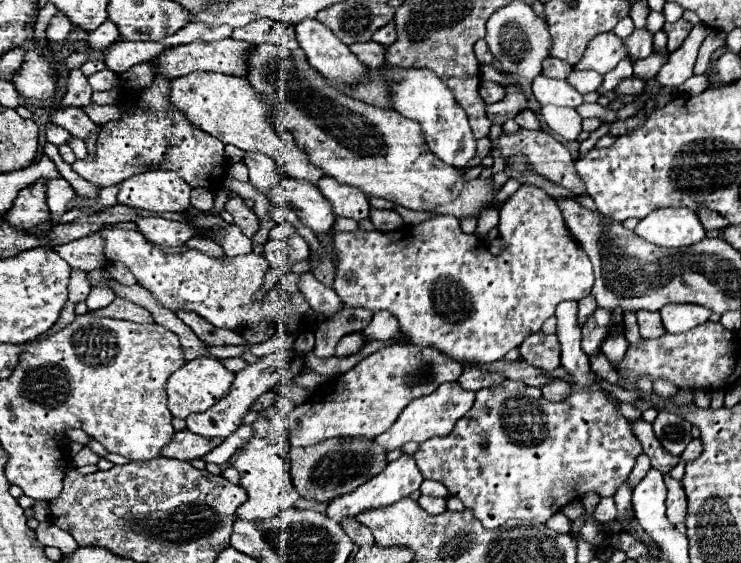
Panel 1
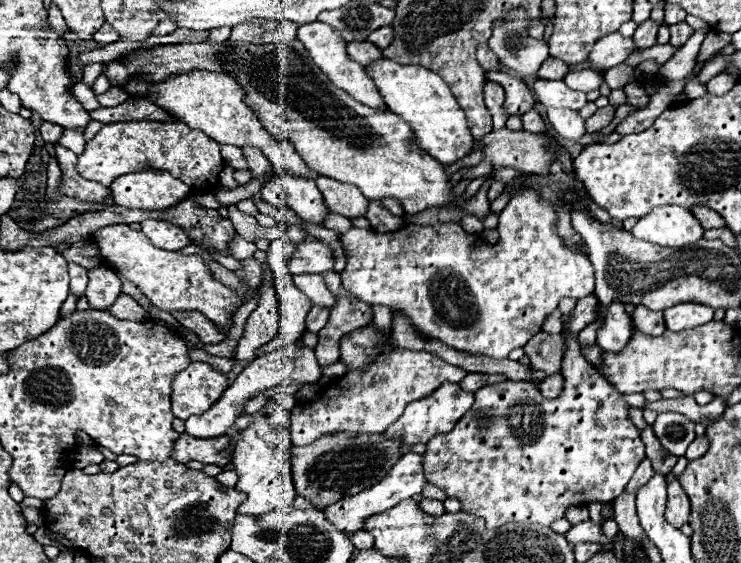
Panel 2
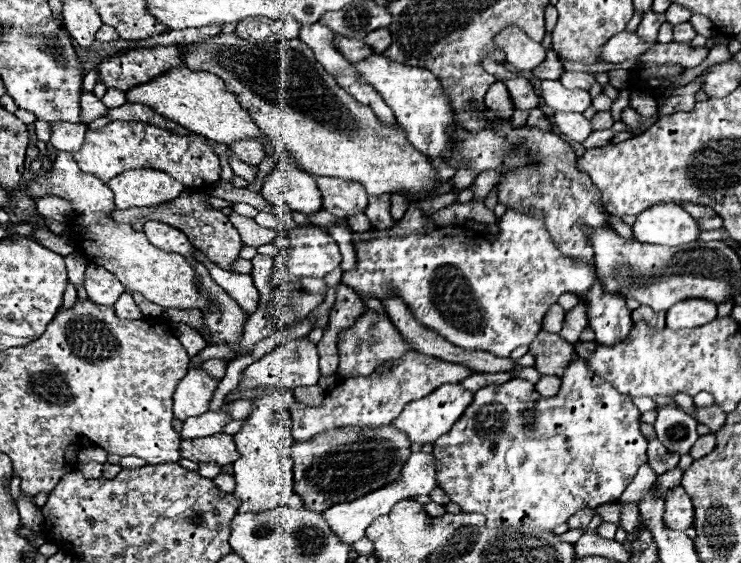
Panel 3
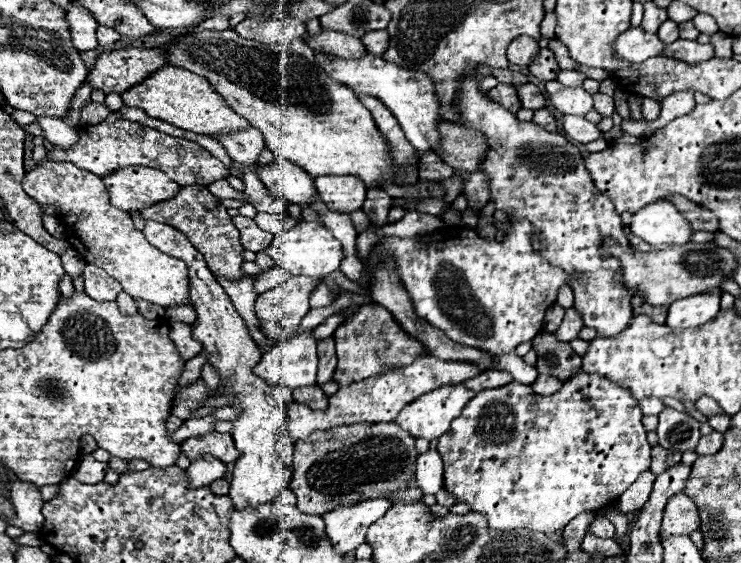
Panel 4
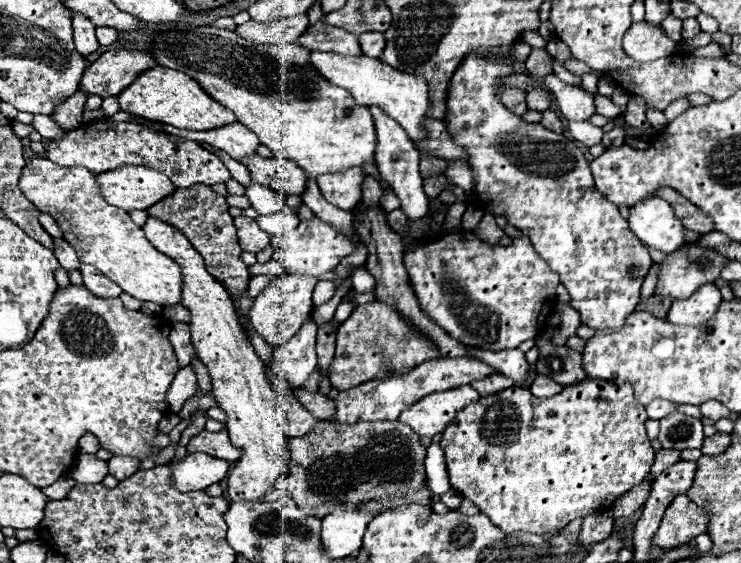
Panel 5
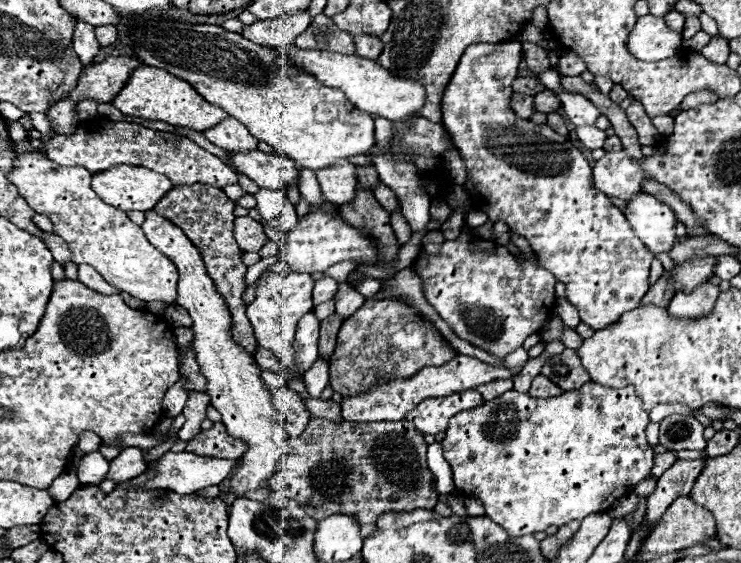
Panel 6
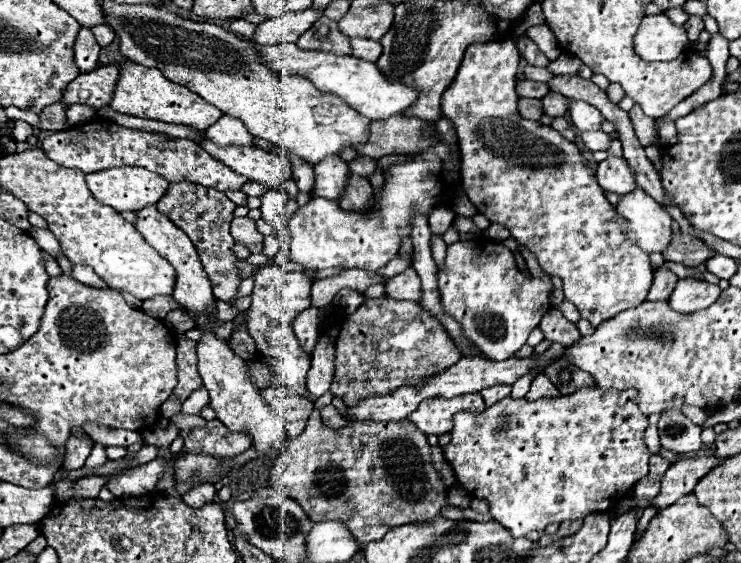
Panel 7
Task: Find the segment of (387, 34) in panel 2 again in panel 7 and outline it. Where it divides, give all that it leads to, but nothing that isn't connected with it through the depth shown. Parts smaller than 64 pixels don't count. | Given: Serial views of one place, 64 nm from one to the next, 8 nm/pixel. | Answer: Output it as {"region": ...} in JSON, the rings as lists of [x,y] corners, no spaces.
{"region":[[[350,38],[350,46],[352,46],[352,56],[362,58],[362,60],[370,60],[376,62],[382,54],[382,46],[376,40],[368,40],[368,38]]]}

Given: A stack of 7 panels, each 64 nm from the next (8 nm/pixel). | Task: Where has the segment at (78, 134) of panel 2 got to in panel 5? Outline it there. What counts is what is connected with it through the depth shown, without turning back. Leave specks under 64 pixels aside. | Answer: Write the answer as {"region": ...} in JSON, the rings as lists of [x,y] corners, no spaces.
{"region":[[[34,114],[32,126],[34,126],[34,130],[38,130],[41,136],[48,138],[48,140],[56,140],[56,138],[66,134],[62,128],[58,128],[58,124],[50,116],[44,114]]]}

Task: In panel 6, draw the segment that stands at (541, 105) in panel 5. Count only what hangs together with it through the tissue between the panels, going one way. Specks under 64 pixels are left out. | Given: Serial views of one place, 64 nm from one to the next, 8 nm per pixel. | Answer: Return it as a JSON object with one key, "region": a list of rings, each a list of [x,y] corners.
{"region":[[[544,90],[534,96],[534,106],[538,112],[552,114],[552,112],[560,110],[560,98],[556,98],[556,94],[552,94],[550,90]]]}

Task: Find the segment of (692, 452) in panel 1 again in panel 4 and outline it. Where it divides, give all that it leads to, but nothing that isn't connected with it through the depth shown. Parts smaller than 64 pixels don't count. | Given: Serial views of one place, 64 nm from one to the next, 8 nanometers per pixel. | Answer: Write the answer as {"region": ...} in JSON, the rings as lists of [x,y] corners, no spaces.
{"region":[[[712,432],[708,436],[702,436],[698,446],[696,446],[696,452],[700,456],[708,456],[708,454],[716,454],[716,450],[720,450],[720,446],[724,444],[722,440],[722,434],[720,432]]]}

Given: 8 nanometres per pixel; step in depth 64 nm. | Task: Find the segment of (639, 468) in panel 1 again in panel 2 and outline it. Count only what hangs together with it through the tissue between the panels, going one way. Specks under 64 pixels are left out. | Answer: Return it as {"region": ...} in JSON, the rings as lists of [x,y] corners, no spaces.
{"region":[[[644,458],[644,460],[640,462],[640,466],[636,468],[634,476],[630,478],[630,482],[628,482],[628,486],[626,486],[626,492],[636,494],[636,490],[640,490],[640,486],[644,486],[644,482],[648,482],[648,478],[650,478],[652,474],[654,474],[652,464],[650,464],[648,458]]]}

